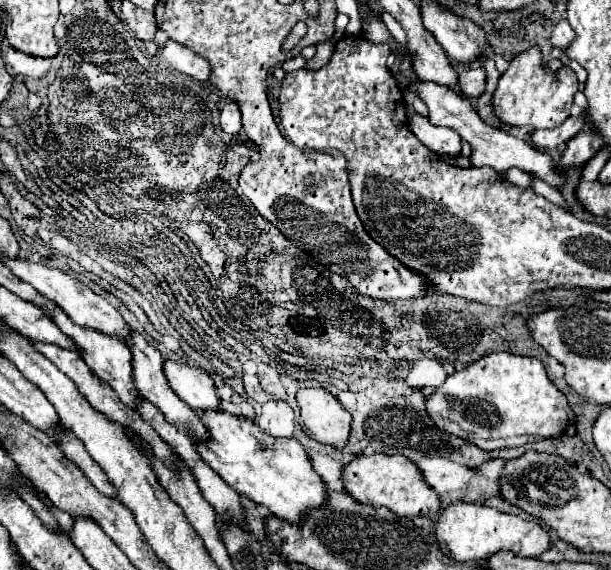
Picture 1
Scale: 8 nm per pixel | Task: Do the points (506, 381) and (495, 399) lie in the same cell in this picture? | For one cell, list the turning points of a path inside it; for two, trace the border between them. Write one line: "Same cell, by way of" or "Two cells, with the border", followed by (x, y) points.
Same cell, by way of (500, 390)

